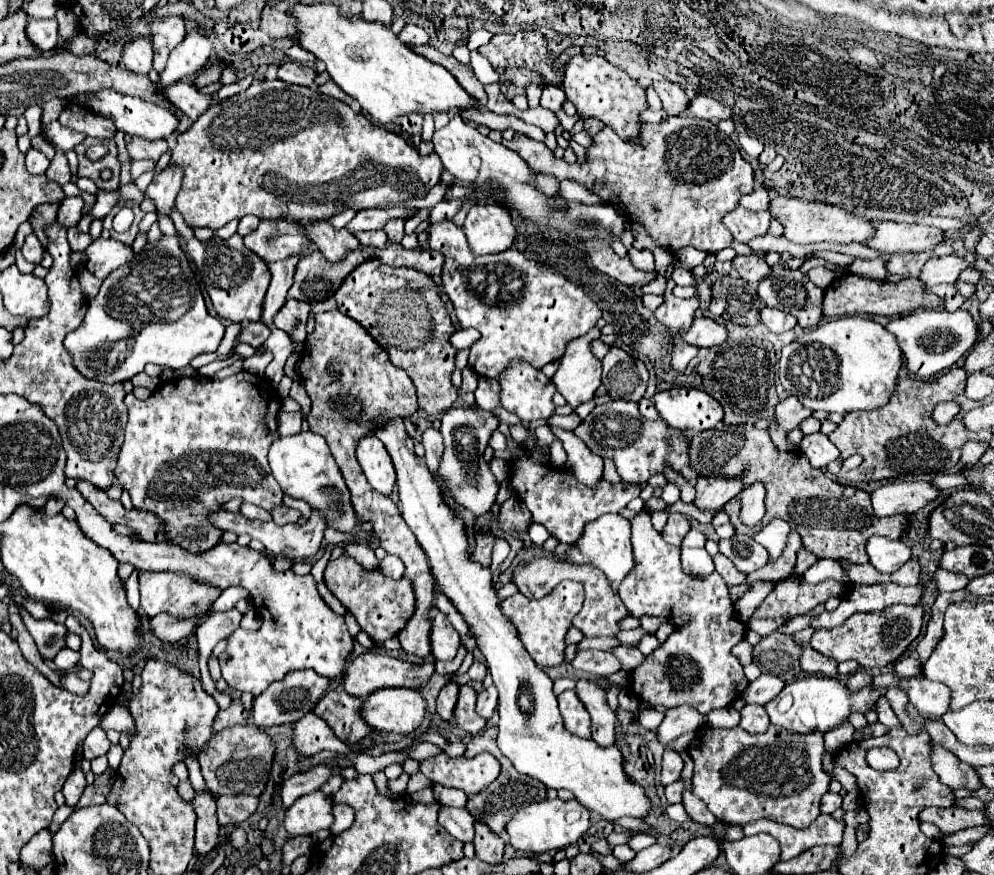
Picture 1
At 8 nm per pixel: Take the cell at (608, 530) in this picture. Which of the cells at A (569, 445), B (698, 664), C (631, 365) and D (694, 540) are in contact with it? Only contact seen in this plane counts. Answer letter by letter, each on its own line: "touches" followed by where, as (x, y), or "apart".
A: apart
B: touches (631, 553)
C: apart
D: apart

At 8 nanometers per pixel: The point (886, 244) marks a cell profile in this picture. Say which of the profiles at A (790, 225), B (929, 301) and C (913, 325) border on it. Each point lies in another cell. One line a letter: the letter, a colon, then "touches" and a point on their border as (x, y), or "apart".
A: touches (872, 233)
B: apart
C: apart

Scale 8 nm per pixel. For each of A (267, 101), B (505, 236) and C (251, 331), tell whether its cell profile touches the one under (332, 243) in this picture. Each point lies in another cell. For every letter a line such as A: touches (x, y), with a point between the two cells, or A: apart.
A: touches (314, 220)
B: apart
C: apart

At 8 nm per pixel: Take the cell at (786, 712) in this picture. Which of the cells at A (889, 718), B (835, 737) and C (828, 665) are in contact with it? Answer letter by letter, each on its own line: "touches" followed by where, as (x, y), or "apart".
A: touches (879, 701)
B: touches (835, 726)
C: touches (820, 674)

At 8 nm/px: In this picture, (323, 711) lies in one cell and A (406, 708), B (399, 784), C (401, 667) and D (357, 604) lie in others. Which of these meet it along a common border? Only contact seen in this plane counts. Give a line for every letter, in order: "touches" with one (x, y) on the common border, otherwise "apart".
A: touches (362, 717)
B: apart
C: touches (351, 694)
D: apart

